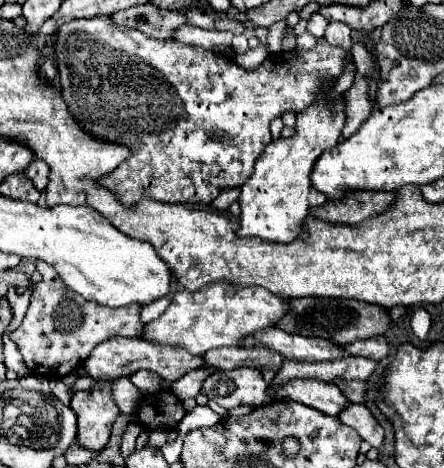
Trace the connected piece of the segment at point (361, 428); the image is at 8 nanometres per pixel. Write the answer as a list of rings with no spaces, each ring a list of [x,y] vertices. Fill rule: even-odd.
[[[349,405],[345,407],[345,411],[341,411],[339,421],[353,427],[361,439],[365,439],[371,447],[379,449],[383,443],[383,427],[373,419],[373,415],[369,413],[369,409],[365,405]]]

